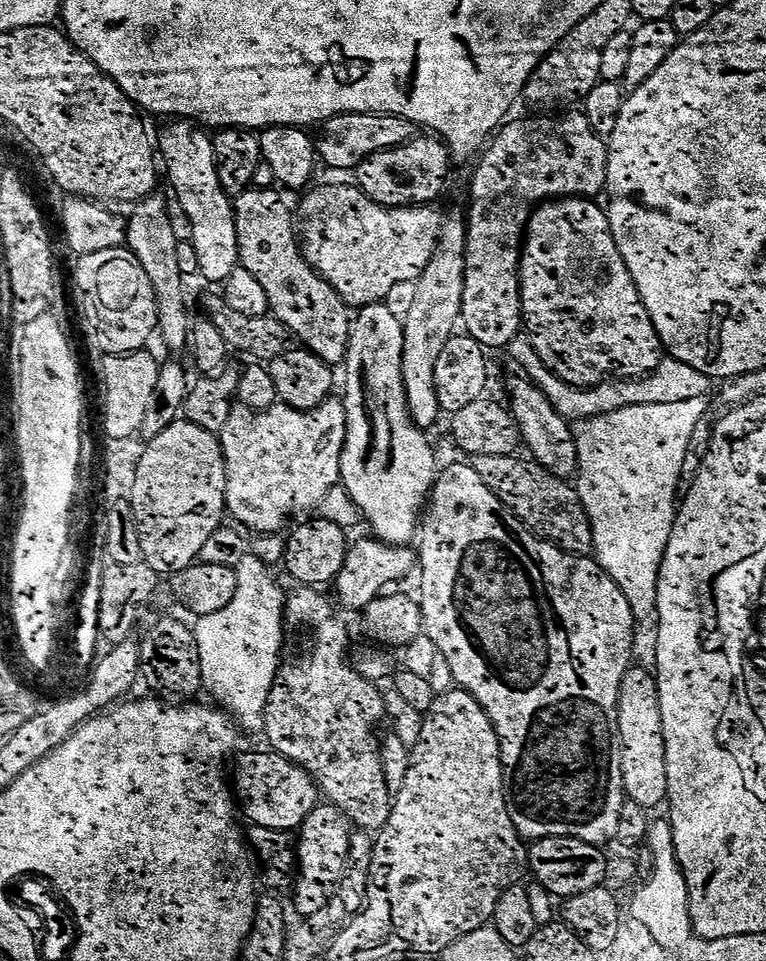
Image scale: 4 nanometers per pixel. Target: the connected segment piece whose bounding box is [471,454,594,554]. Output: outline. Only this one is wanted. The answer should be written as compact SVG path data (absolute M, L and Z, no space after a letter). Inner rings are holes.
M486 454L475 457L471 466L478 472L486 486L500 497L502 503L513 512L537 536L566 552L588 554L593 551L592 523L584 509L579 491L571 488L568 480L550 474L531 458L519 460L519 455L503 456Z

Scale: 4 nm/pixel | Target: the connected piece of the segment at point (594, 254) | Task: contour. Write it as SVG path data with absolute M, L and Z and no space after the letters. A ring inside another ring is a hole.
M553 198L540 205L528 220L524 247L520 257L520 297L524 303L523 323L526 325L527 335L532 341L540 361L550 369L560 380L568 384L575 384L577 388L595 388L598 384L612 378L639 378L653 372L665 359L666 353L660 342L660 335L656 333L654 322L646 310L646 306L640 301L640 291L626 266L626 262L620 253L618 242L614 242L612 227L608 221L608 213L603 207L596 205L592 198Z

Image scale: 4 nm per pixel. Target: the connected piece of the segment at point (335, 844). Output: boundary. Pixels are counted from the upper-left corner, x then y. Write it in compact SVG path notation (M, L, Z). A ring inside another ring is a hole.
M333 804L317 805L299 829L300 867L292 890L299 917L307 918L326 908L340 888L346 876L344 872L350 854L351 831L353 832L351 820Z

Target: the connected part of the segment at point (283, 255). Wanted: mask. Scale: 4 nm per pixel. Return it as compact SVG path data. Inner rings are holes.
M253 186L234 200L240 264L265 287L271 315L280 320L307 351L333 366L343 365L352 342L353 313L309 264L298 239L297 225L296 228L292 225L292 212L284 201L285 193L260 187Z

